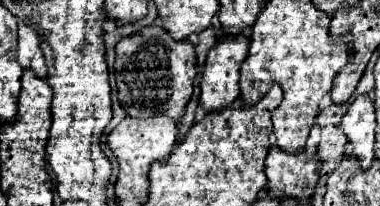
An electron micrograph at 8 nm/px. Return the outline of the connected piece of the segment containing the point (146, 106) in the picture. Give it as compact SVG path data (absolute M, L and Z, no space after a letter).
M151 24L137 34L121 38L115 50L117 96L127 114L133 118L167 114L169 118L179 120L193 94L197 64L195 46L187 40L173 40L165 28Z

